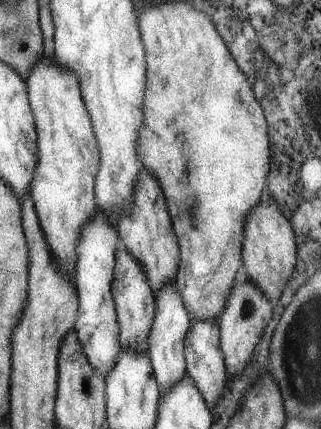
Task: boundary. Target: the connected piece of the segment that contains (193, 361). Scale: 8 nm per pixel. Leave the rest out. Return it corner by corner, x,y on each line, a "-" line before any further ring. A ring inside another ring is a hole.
207,319
206,321
191,322
184,338
184,355
187,363
186,374
193,379
205,399
206,405
212,409
215,404
220,402
219,398
223,396
228,373
221,350
220,326
217,324
217,320

